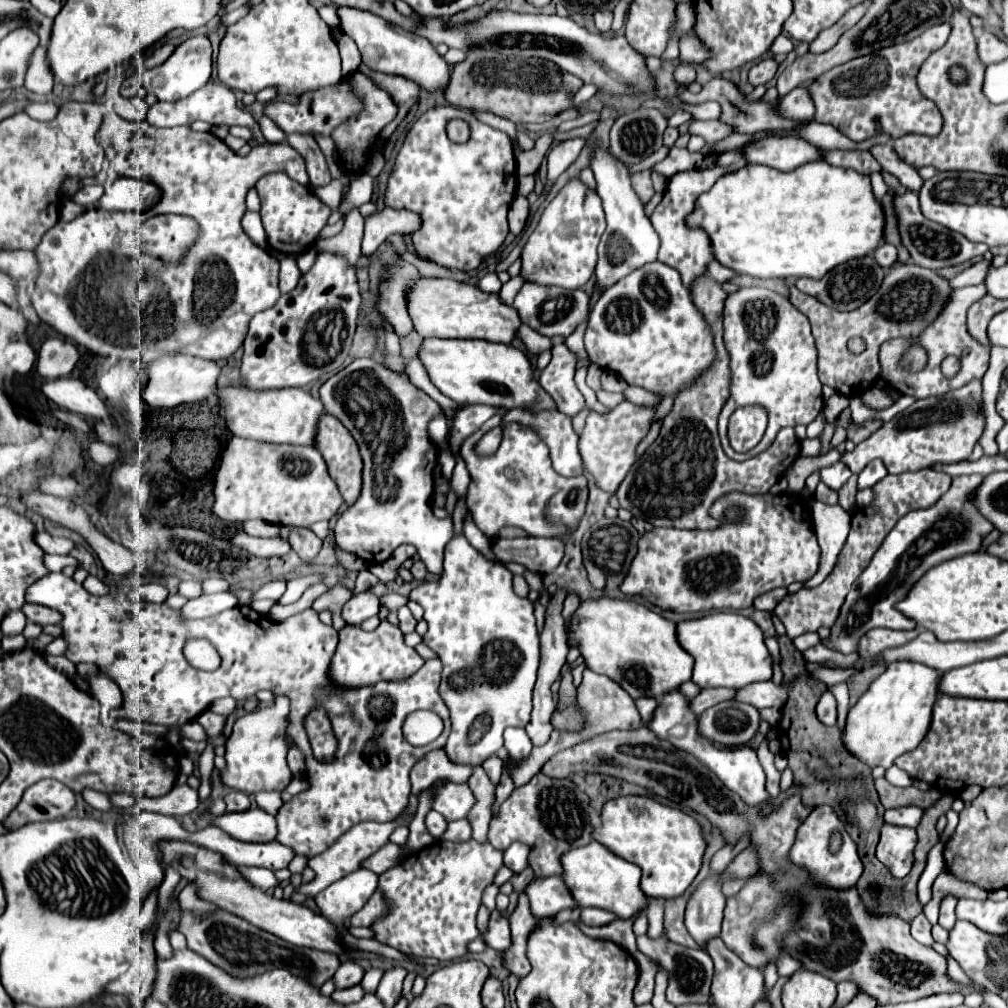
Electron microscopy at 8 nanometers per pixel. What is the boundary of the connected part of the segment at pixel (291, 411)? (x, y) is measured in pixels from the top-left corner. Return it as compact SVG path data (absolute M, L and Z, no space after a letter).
M215 386L219 396L219 414L225 418L232 436L253 438L275 444L303 444L313 446L317 416L323 412L323 404L303 388L281 388L281 390L253 390L249 386Z

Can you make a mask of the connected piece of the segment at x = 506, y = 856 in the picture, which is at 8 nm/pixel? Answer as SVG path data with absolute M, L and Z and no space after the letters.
M521 842L511 844L507 850L503 850L503 864L515 874L527 868L527 846L523 846Z

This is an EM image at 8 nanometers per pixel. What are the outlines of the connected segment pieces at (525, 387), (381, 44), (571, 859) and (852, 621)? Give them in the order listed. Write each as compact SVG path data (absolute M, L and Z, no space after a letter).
M423 340L417 352L421 364L425 366L431 382L449 398L459 404L491 404L505 406L507 410L515 406L525 408L555 408L555 402L547 398L547 392L533 380L533 368L527 356L509 346L495 344L487 340Z
M341 6L337 8L337 16L339 16L341 32L355 40L363 56L363 64L367 64L369 68L385 74L399 74L399 76L411 78L427 90L443 90L447 86L447 80L449 80L447 62L435 52L435 46L431 46L431 42L427 42L425 38L419 38L417 34L407 32L401 26L391 24L367 10Z
M591 840L587 846L563 852L559 862L563 870L561 878L569 888L569 892L573 894L577 906L603 908L615 912L619 918L631 918L639 910L647 908L647 896L643 894L643 890L639 890L639 878L641 878L639 866L629 864L623 858L615 856L603 844Z
M955 476L947 494L935 502L927 510L913 510L903 516L897 526L887 534L879 550L875 552L869 566L851 586L835 624L831 626L831 634L821 644L829 650L851 654L857 652L859 640L871 628L895 628L895 630L911 630L915 622L907 622L903 614L895 610L895 602L903 598L903 592L911 590L911 586L939 562L951 560L961 554L977 552L981 548L983 538L993 530L993 524L977 510L971 502L971 494L981 486L983 476Z

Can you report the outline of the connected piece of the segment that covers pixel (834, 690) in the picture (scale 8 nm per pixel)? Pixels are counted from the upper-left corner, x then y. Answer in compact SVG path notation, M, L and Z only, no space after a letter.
M833 684L829 686L829 692L835 696L837 700L837 710L839 710L839 718L837 718L837 726L843 730L845 726L845 718L847 718L847 710L849 710L849 692L847 692L847 684Z

